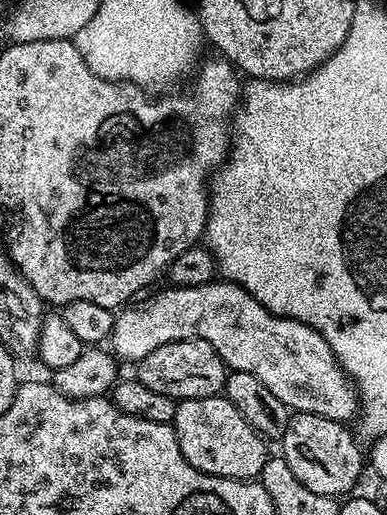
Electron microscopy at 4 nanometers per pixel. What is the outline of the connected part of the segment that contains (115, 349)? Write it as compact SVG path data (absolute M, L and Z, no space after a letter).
M216 278L212 280L210 284L202 284L201 286L166 287L167 288L161 289L160 292L152 291L150 294L147 294L152 294L152 296L147 296L144 300L136 299L134 302L128 303L126 307L116 315L115 325L109 337L109 348L120 361L126 362L126 360L132 360L132 362L138 362L145 358L145 354L153 354L153 350L157 350L157 346L165 346L169 342L177 342L178 340L204 340L205 342L209 342L209 346L213 346L213 350L217 350L217 354L221 354L221 358L227 363L228 369L236 372L244 372L245 374L254 374L274 396L281 398L281 402L292 413L308 412L309 414L321 414L321 418L333 418L334 420L344 422L351 422L354 416L356 419L356 417L360 415L361 405L359 403L359 394L351 377L343 371L343 366L340 364L339 359L333 354L329 342L325 342L323 335L313 326L309 326L305 322L294 320L288 316L273 314L268 308L261 306L261 302L257 302L257 298L253 298L253 294L249 294L249 290L245 290L240 284L234 284L231 280Z

